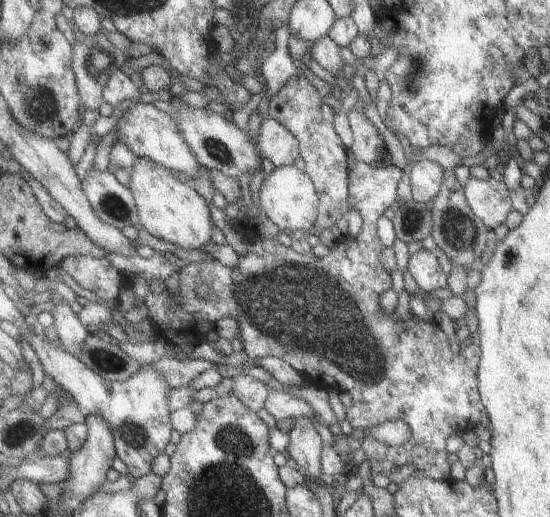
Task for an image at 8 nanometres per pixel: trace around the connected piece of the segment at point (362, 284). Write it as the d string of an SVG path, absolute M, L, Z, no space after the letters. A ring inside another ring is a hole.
M354 160L350 164L349 178L350 203L357 207L363 224L356 236L340 238L326 256L318 257L312 250L298 253L282 246L276 239L259 235L247 219L238 230L246 244L246 253L239 256L238 265L229 268L216 260L206 260L196 264L186 264L178 273L181 277L182 308L185 318L194 320L201 329L194 330L198 338L172 336L169 341L177 346L196 346L205 340L212 324L223 318L234 318L239 325L242 352L250 357L266 356L283 359L311 384L328 387L337 392L347 392L351 396L351 405L345 409L345 420L353 430L364 430L402 418L410 426L412 436L402 446L388 446L376 442L374 438L362 441L362 450L367 455L371 472L389 476L404 464L416 466L424 478L449 480L450 452L446 450L446 440L454 434L472 431L477 425L488 428L486 408L476 392L476 362L479 362L478 346L469 344L462 351L452 352L446 332L436 322L424 322L414 315L400 322L392 313L380 312L380 296L392 288L392 276L380 264L380 252L384 244L378 236L378 220L388 208L395 208L398 200L396 190L400 178L404 176L402 168L390 165L375 168L370 164ZM202 285L206 285L210 294L208 300L196 296Z

